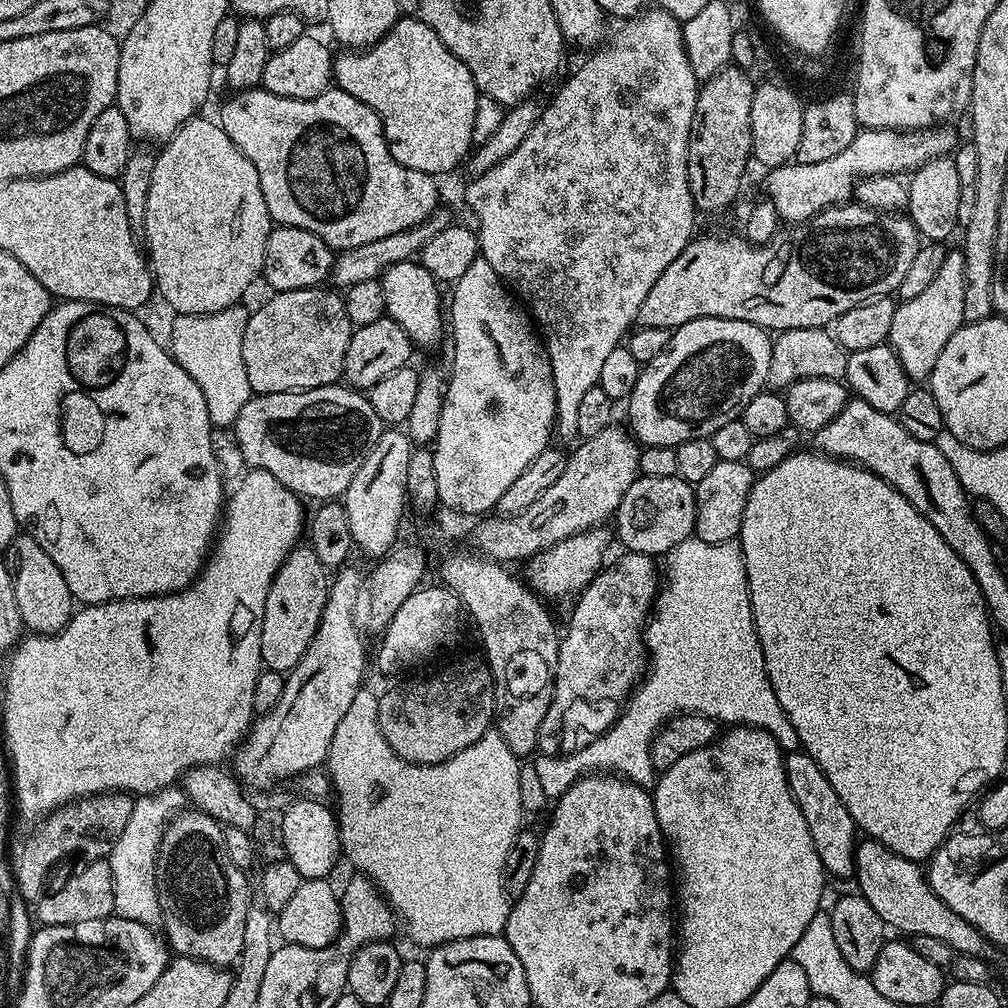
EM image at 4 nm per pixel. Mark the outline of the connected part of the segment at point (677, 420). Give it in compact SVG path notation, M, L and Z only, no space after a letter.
M717 316L691 320L675 329L668 337L666 350L641 367L638 382L628 396L626 424L632 435L644 446L676 448L687 440L711 438L718 426L741 419L746 402L765 391L772 341L773 337L757 324Z

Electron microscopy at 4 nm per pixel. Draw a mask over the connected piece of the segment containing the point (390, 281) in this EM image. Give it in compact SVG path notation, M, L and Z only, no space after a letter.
M415 259L403 260L384 271L382 277L387 319L398 322L417 349L432 348L446 336L446 312L440 309L441 285Z

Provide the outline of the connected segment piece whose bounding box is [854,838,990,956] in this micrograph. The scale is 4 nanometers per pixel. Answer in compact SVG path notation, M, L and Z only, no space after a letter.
M864 838L856 845L856 870L854 881L858 887L859 895L874 906L878 918L889 929L897 928L900 932L908 932L909 937L929 936L942 938L946 946L950 946L953 953L965 956L984 956L990 945L983 934L966 918L954 914L938 894L928 885L925 869L917 861L902 858L894 850L871 838Z

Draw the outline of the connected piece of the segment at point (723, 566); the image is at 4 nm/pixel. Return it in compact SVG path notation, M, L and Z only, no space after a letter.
M692 535L686 542L678 542L678 546L674 546L668 551L662 560L662 583L659 585L654 607L644 630L644 647L650 657L647 669L640 683L636 685L632 695L629 696L628 703L624 705L620 717L602 735L594 738L594 742L590 742L584 748L579 748L578 751L573 752L570 756L541 755L539 757L540 761L536 764L536 780L540 783L540 788L546 795L552 796L551 798L559 798L575 780L580 779L582 774L615 774L623 776L625 780L632 780L641 786L651 785L654 780L654 769L650 762L652 740L656 736L656 731L664 724L667 724L673 716L682 712L697 712L703 716L714 718L724 726L761 728L769 732L778 741L781 748L785 750L800 748L800 739L794 730L794 725L790 722L790 718L786 718L786 710L782 710L782 702L778 702L778 694L774 694L774 686L770 686L770 678L766 674L766 662L762 658L762 646L758 642L758 630L754 626L754 614L750 606L744 555L736 540L731 540L730 542L702 542L696 535Z

